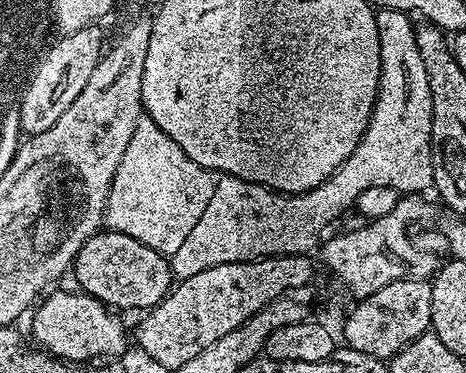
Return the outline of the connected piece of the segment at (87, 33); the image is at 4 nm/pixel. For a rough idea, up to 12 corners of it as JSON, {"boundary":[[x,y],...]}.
{"boundary":[[93,24],[61,33],[20,96],[32,137],[90,84],[106,50]]}

